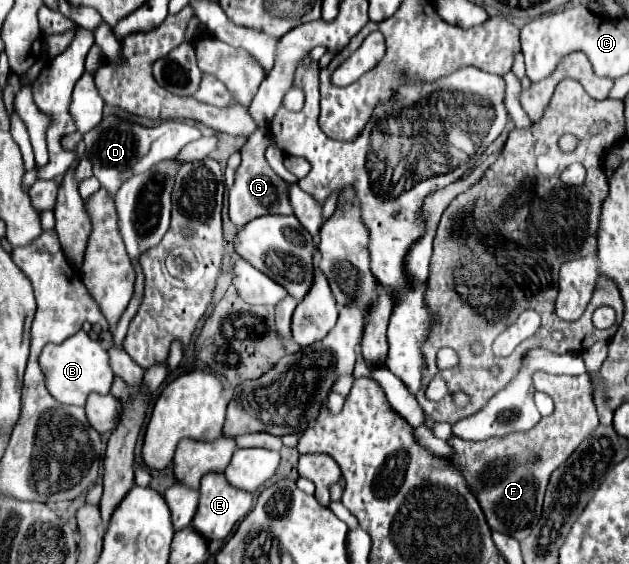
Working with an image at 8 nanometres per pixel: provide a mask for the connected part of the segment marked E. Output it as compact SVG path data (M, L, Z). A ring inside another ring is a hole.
M207 473L201 479L201 487L199 487L199 505L197 505L197 513L191 521L191 527L203 535L207 541L211 539L225 539L231 529L235 527L235 523L239 523L253 507L253 495L241 489L235 489L227 483L225 475L221 473Z

